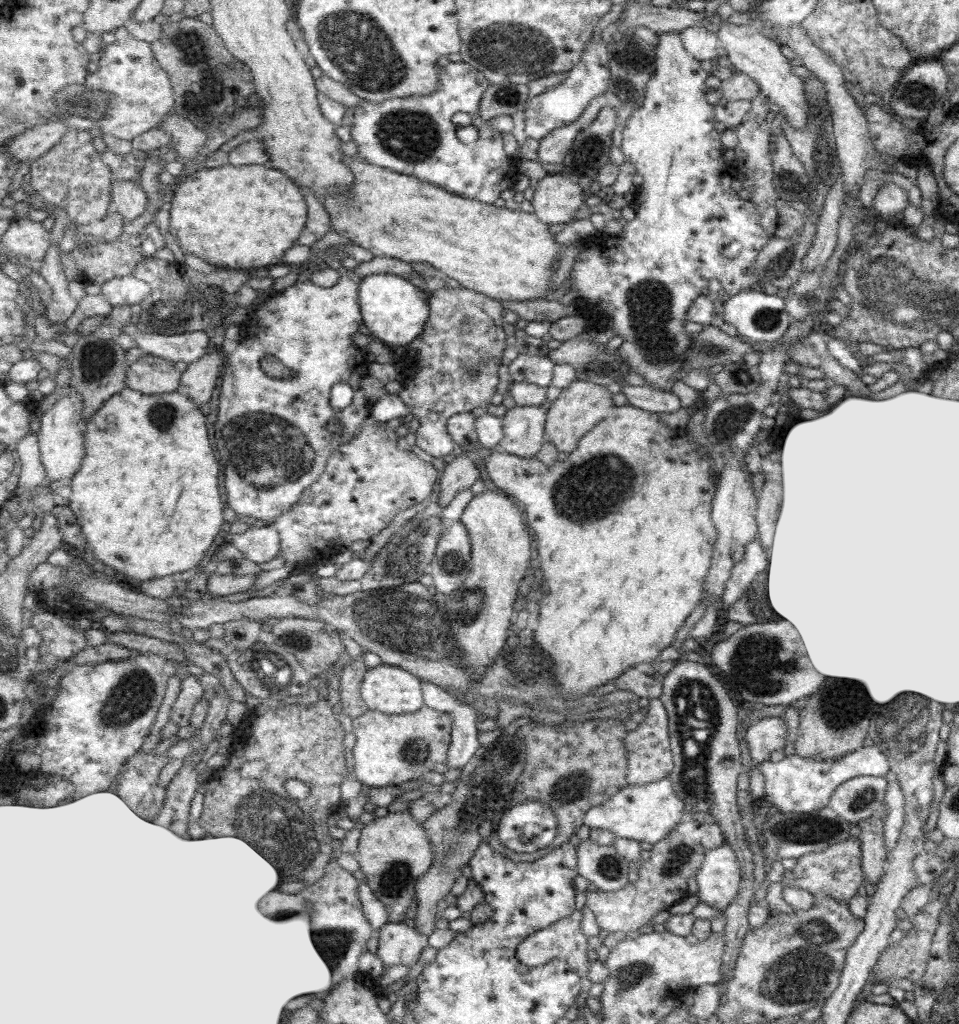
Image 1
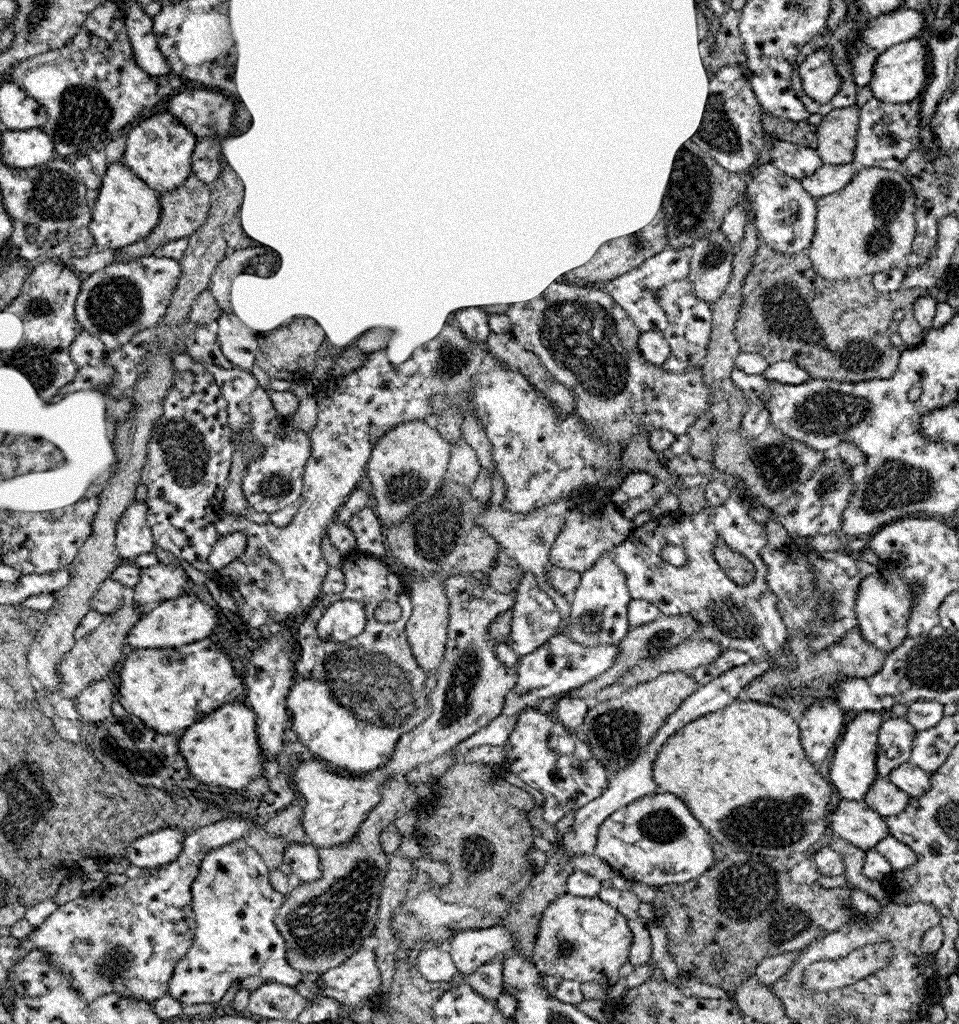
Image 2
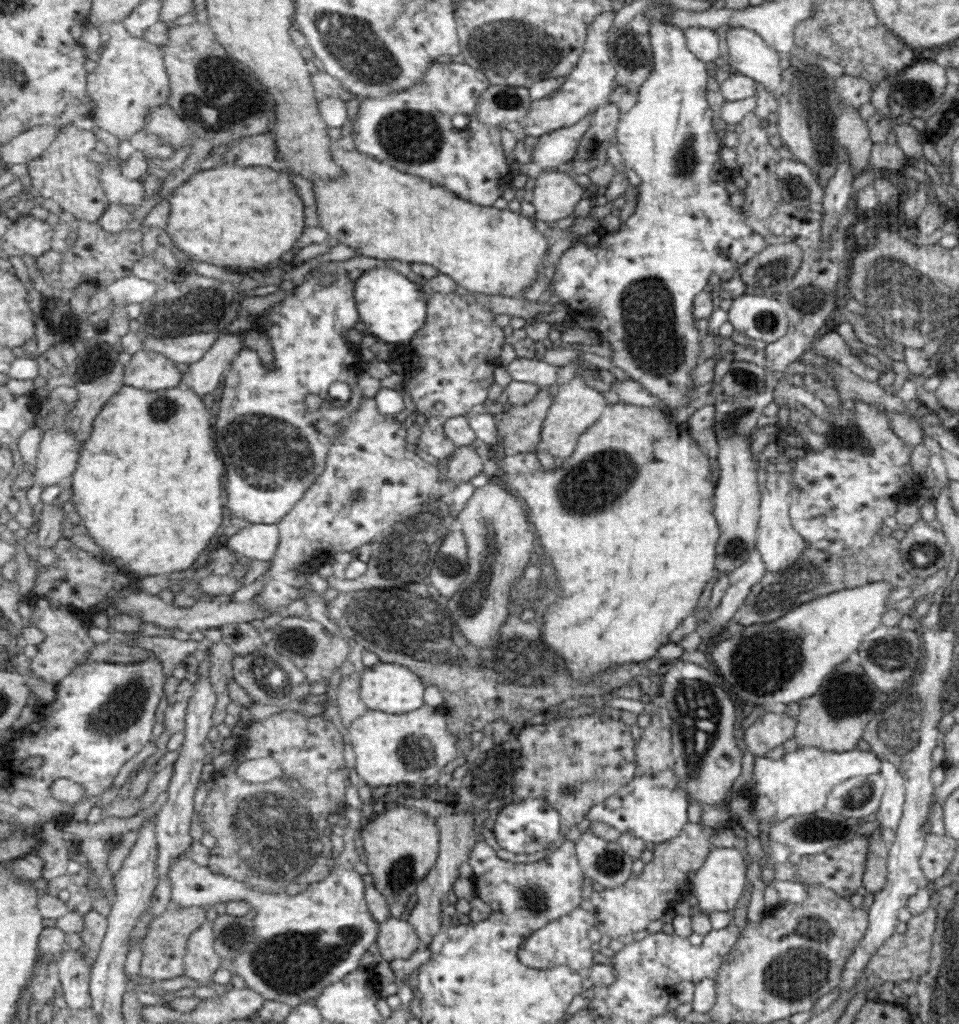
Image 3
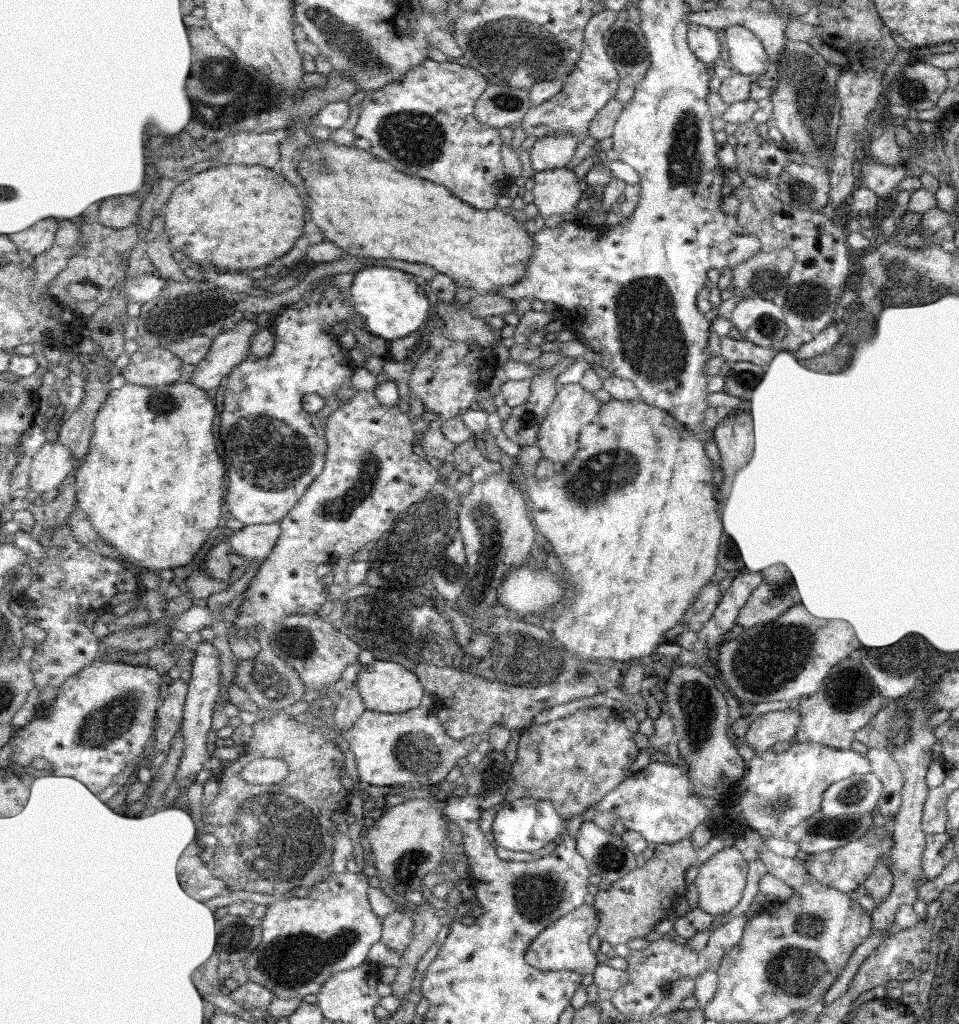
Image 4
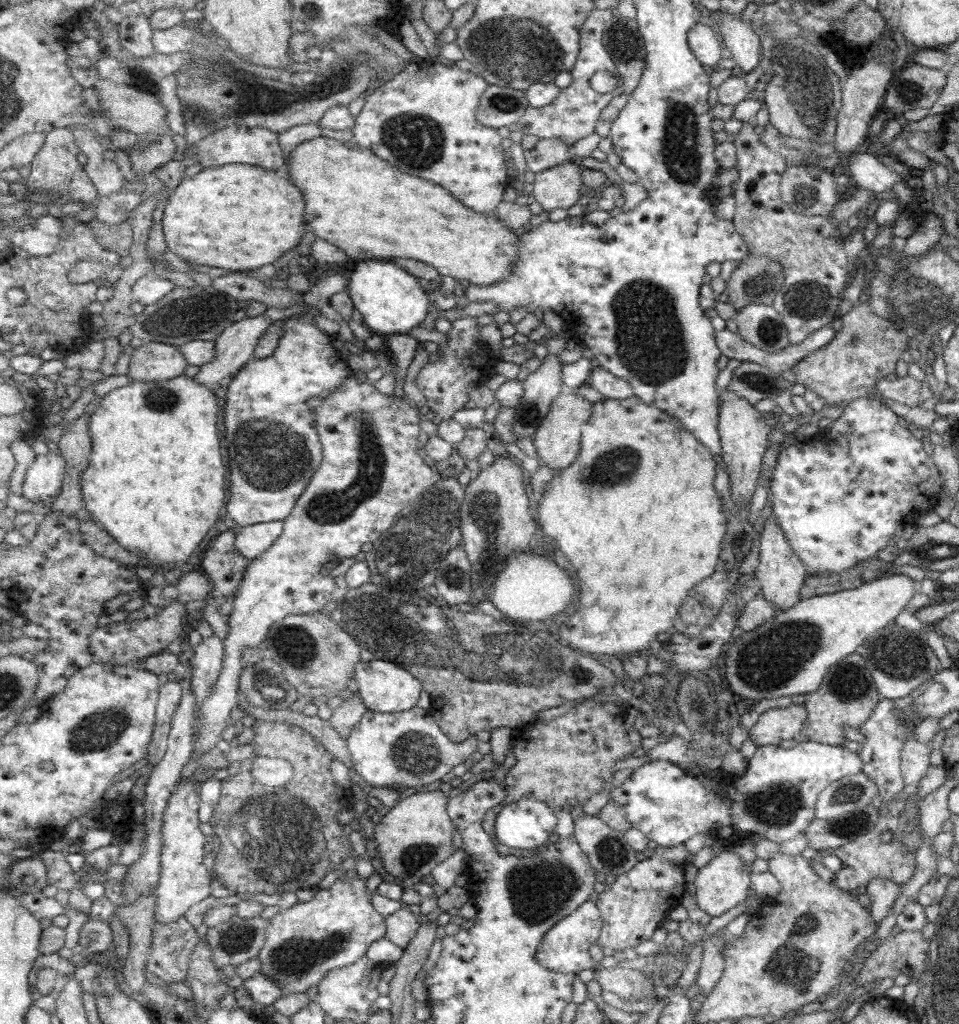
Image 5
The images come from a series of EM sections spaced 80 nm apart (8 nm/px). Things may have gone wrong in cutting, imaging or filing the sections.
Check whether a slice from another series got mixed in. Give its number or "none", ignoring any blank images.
2

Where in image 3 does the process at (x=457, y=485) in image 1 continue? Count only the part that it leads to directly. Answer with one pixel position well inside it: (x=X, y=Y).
(x=466, y=464)

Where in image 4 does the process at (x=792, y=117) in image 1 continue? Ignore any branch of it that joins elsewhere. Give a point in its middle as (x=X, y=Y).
(x=746, y=55)

